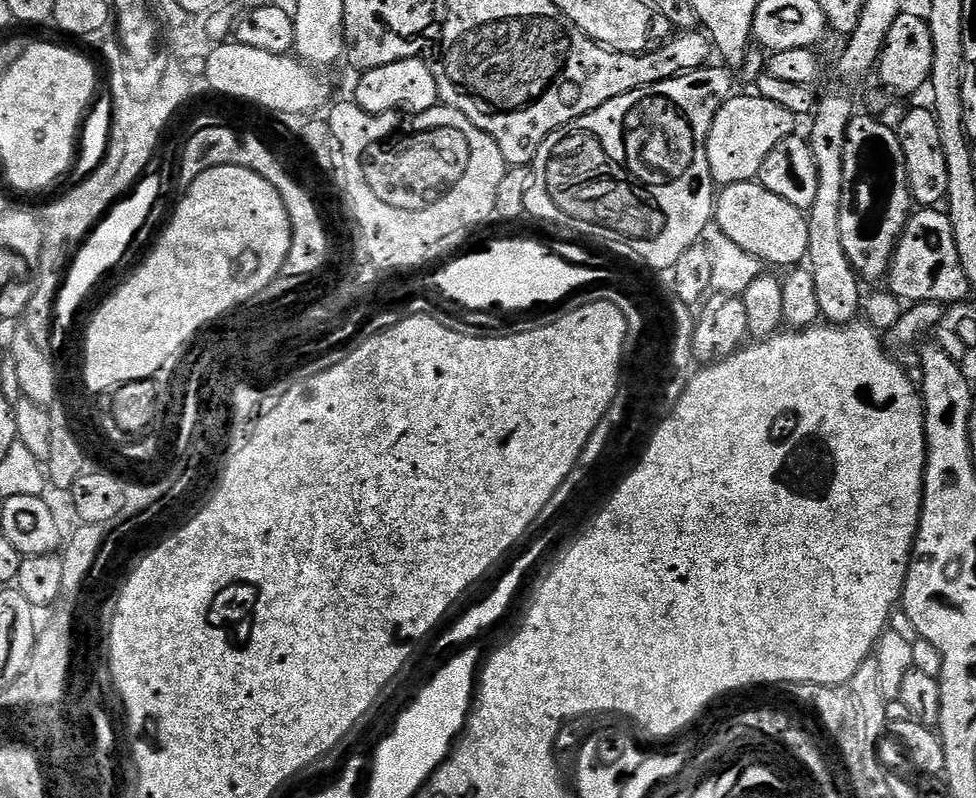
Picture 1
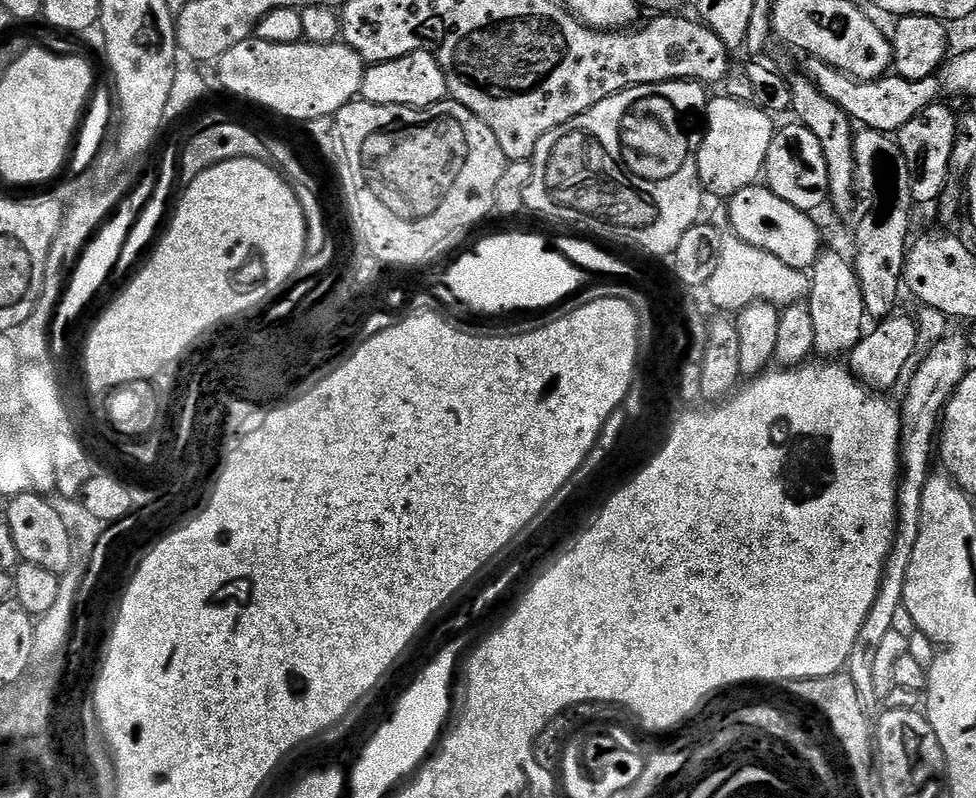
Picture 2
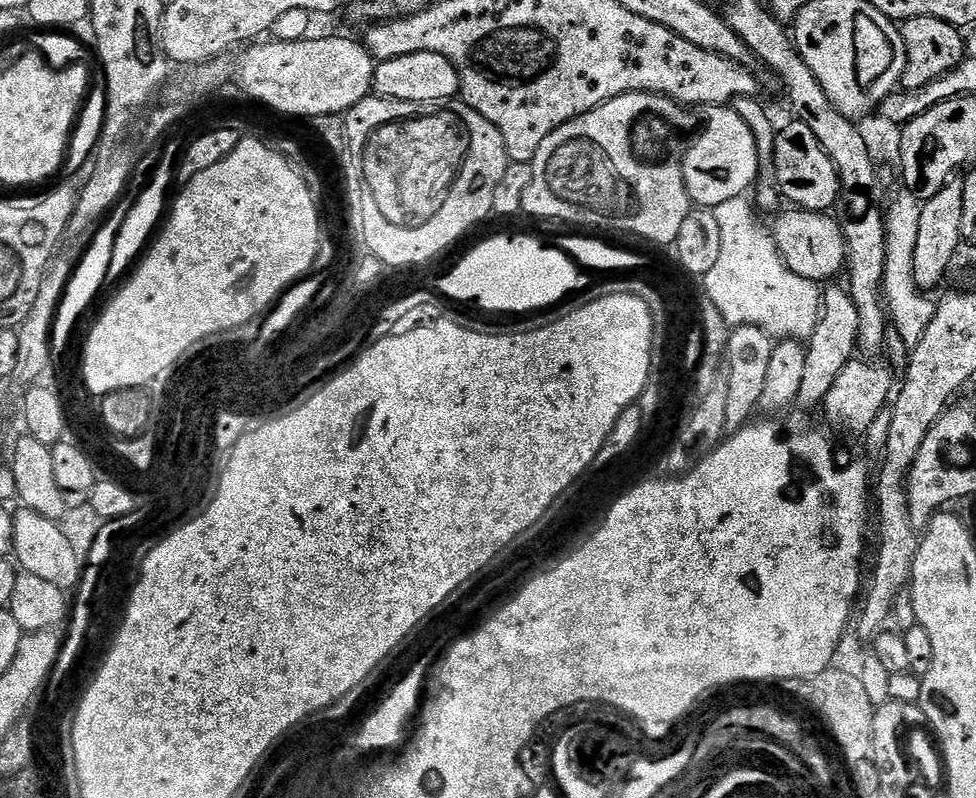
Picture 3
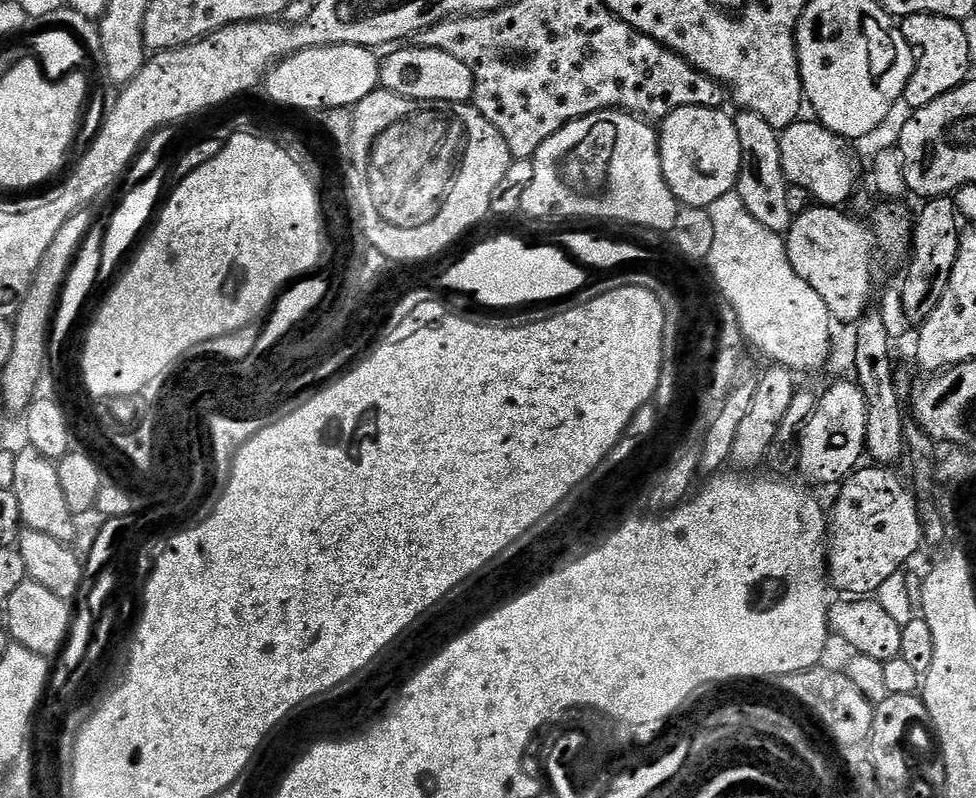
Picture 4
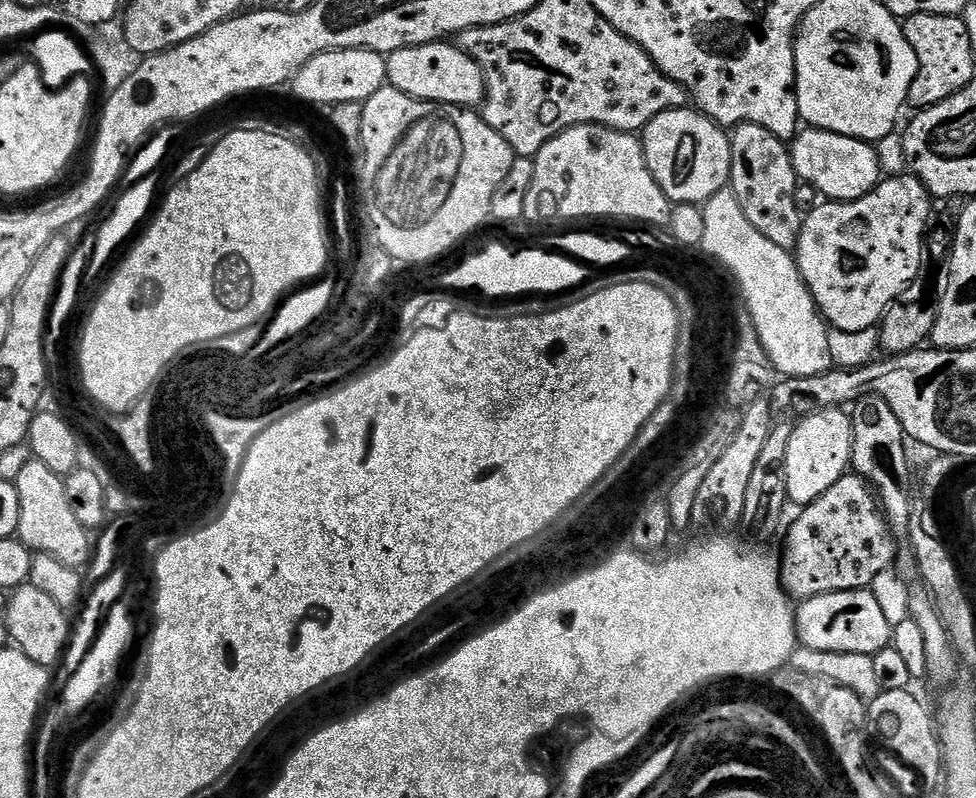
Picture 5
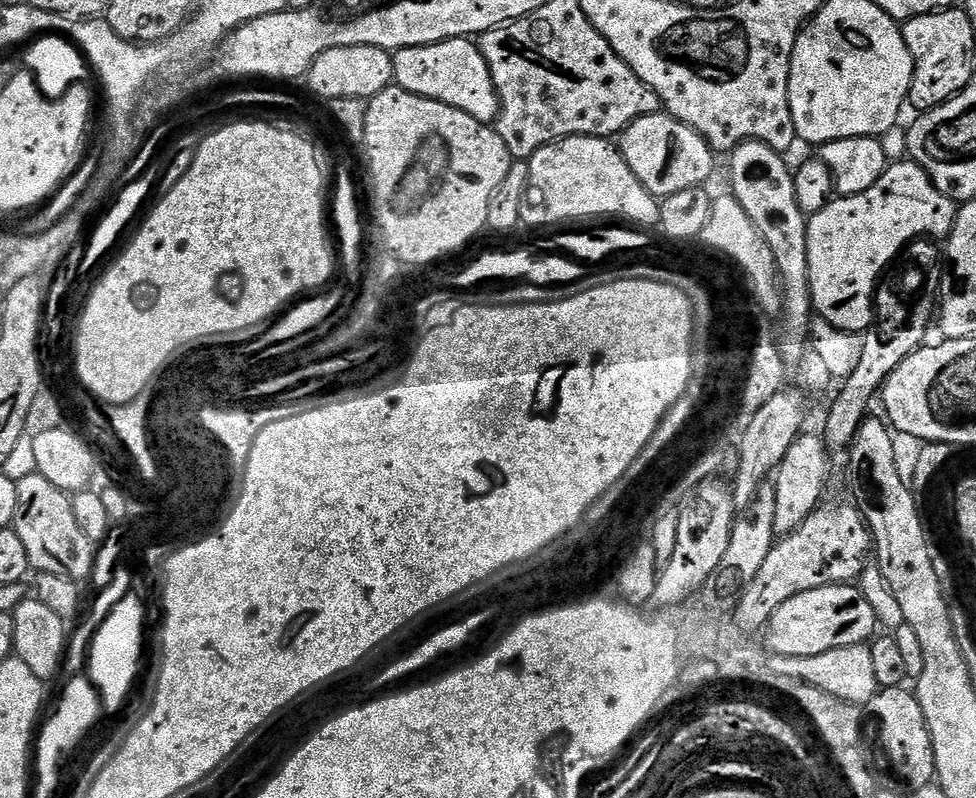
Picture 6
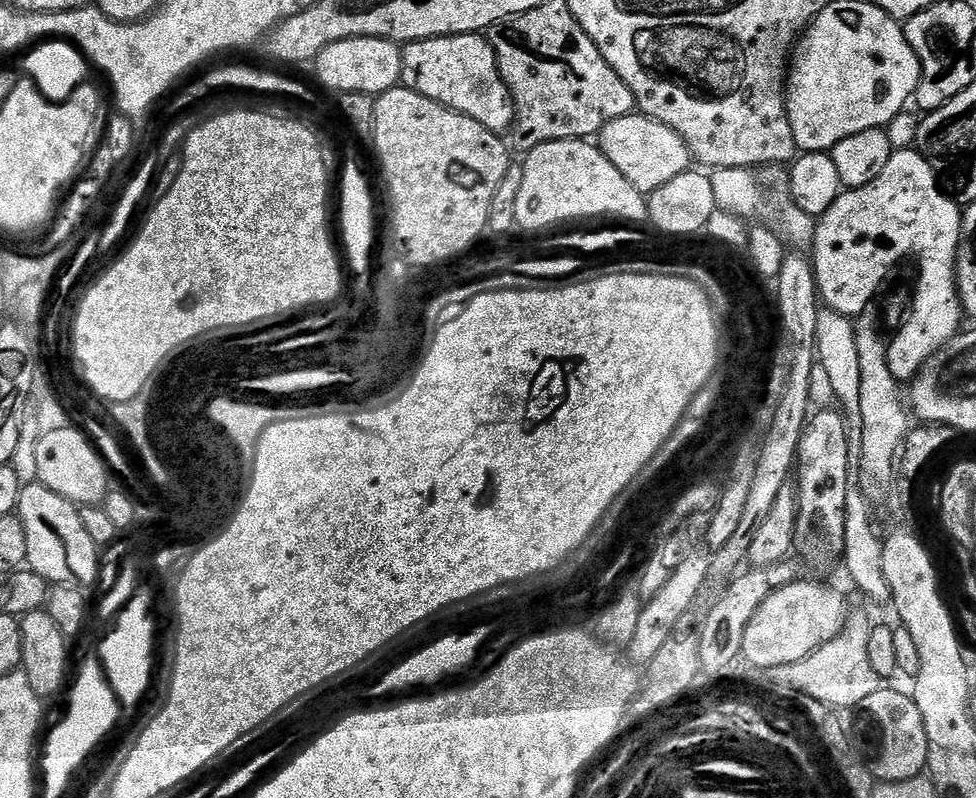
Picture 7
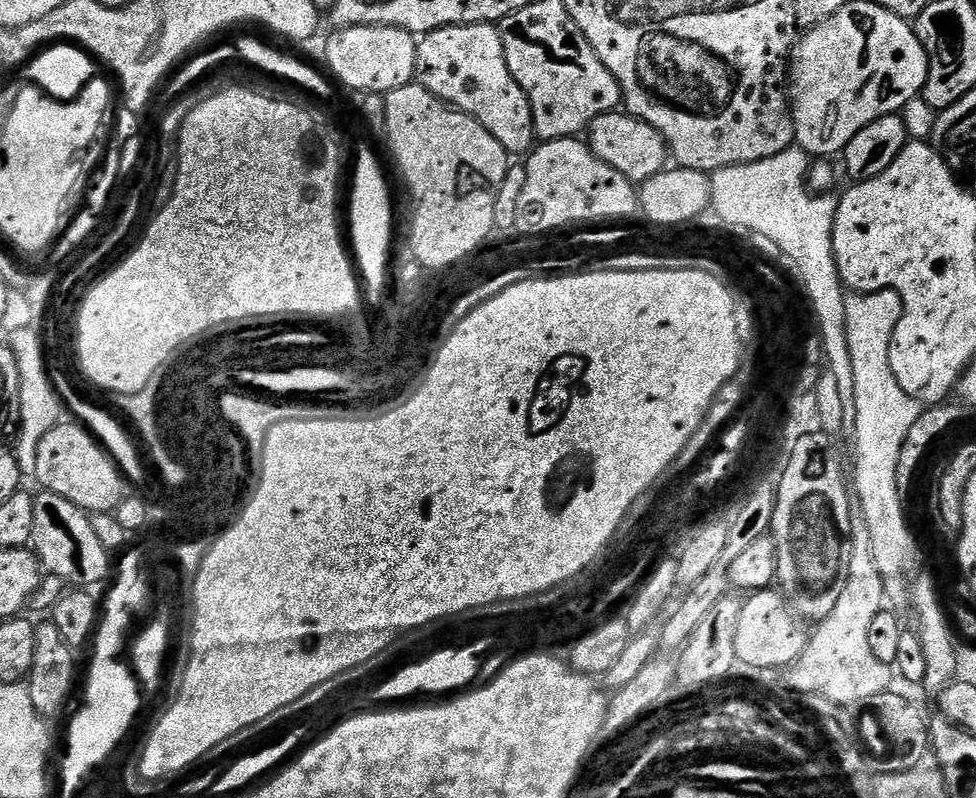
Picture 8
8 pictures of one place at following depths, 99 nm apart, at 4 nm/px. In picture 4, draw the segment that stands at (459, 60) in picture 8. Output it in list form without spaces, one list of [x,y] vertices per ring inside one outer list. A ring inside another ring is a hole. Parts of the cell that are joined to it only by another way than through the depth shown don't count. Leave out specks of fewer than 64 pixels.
[[[400,46],[392,52],[388,57],[380,60],[380,87],[385,88],[387,92],[398,94],[402,98],[410,98],[411,100],[421,100],[422,102],[450,102],[451,104],[466,104],[472,99],[472,91],[474,90],[474,78],[470,74],[470,69],[462,62],[458,62],[458,58],[454,58],[454,54],[446,54],[442,50],[434,50],[433,48],[422,48],[413,46],[413,48],[404,48],[408,46]]]

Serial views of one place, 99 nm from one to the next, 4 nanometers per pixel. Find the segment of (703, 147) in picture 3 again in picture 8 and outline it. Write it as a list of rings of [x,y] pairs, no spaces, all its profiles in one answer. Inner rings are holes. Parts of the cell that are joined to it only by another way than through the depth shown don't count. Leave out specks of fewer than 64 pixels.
[[[620,110],[599,116],[592,127],[587,129],[586,140],[599,160],[633,182],[643,182],[651,176],[657,176],[659,172],[665,171],[667,164],[664,163],[669,163],[670,160],[668,146],[658,130]]]

